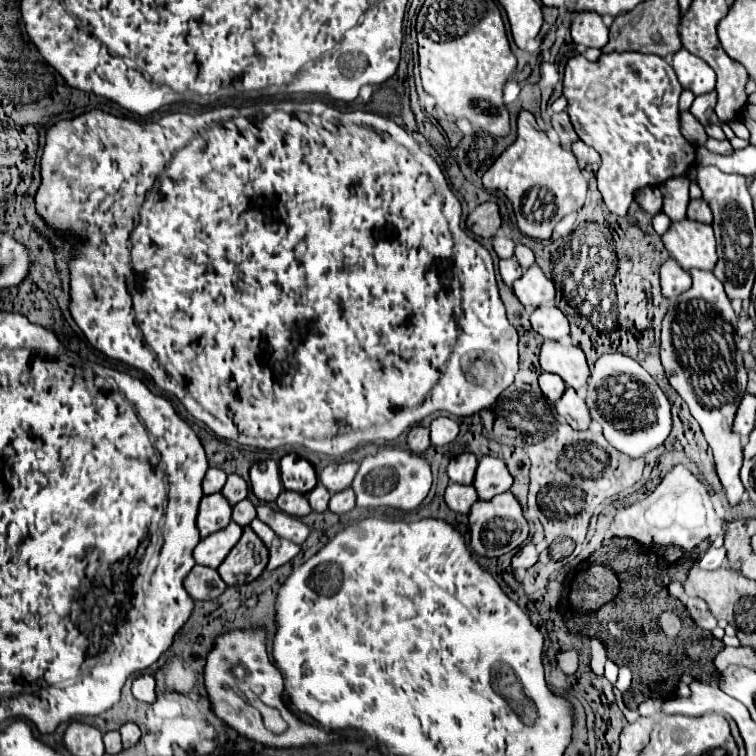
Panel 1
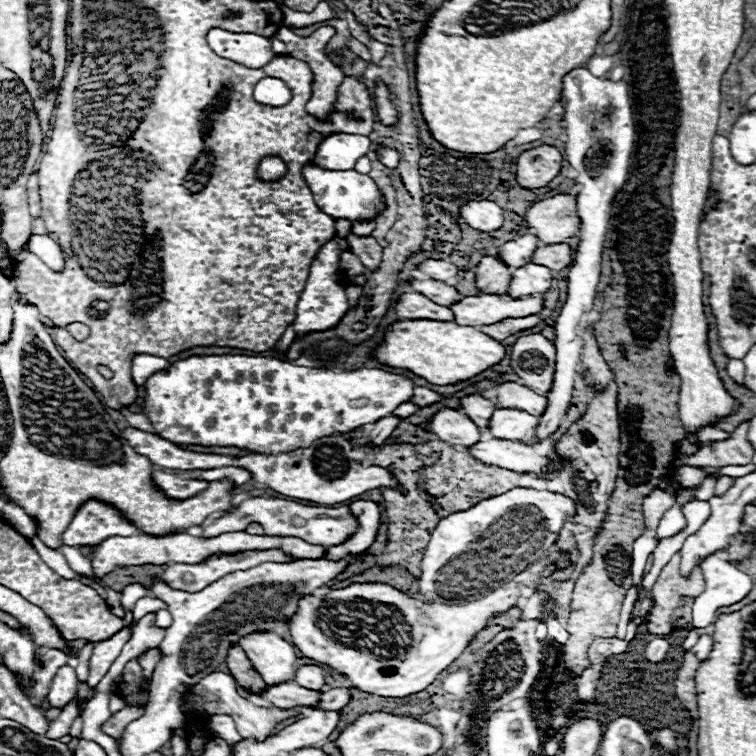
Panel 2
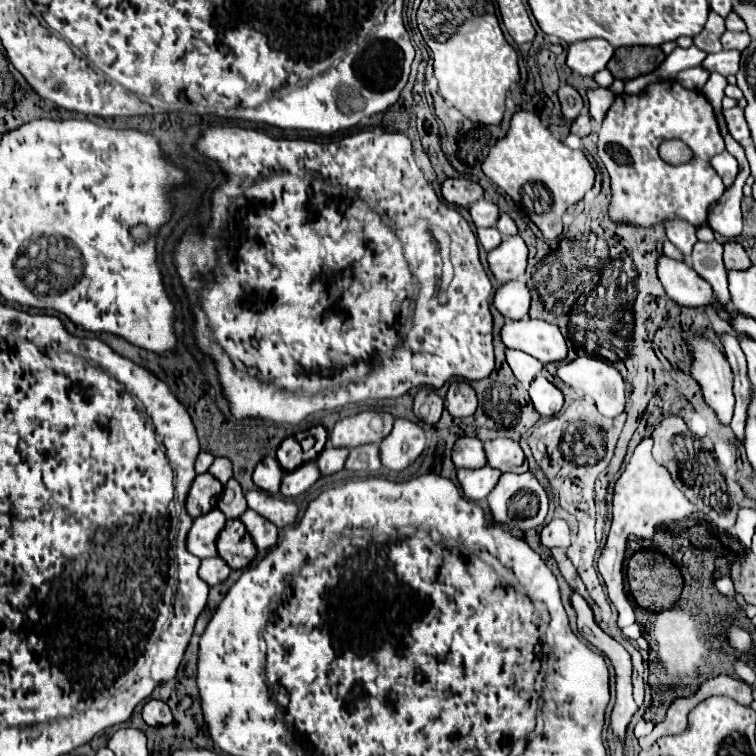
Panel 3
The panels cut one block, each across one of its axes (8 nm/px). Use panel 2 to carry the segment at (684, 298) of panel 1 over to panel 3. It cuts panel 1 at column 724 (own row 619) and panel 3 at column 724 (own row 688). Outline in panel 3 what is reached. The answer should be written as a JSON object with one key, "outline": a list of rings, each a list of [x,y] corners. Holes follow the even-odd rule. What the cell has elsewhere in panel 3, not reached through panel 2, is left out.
{"outline":[[[696,336],[688,340],[692,356],[692,378],[702,386],[704,400],[716,410],[722,424],[730,424],[734,410],[732,370],[724,354],[706,338]]]}

